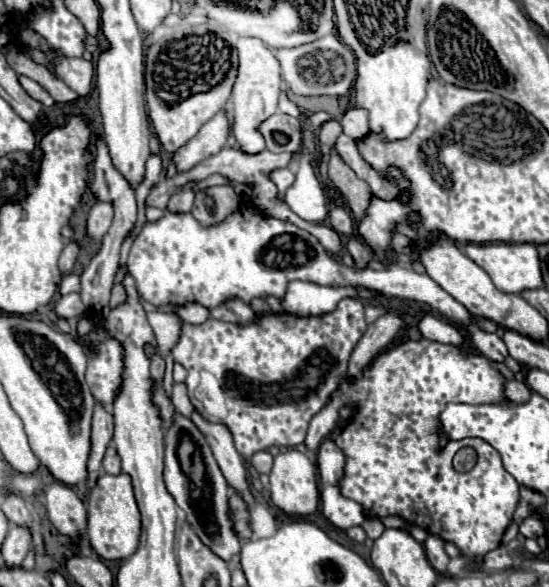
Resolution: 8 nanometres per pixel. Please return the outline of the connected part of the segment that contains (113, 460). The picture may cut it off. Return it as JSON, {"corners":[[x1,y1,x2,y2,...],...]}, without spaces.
{"corners":[[114,442,108,446,108,450,106,450,106,456,104,456,104,460,102,460,102,468,104,468,104,472,106,474,120,474,122,470,120,470,120,458,118,458,118,454,116,454,116,446,114,446]]}

